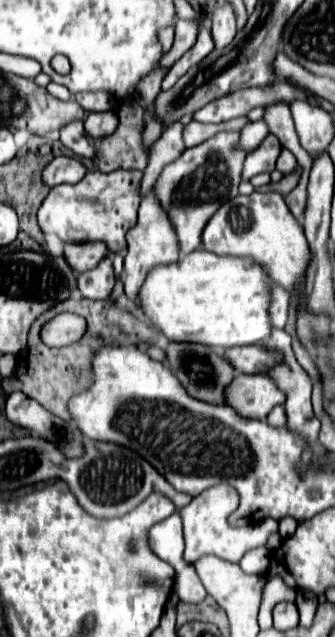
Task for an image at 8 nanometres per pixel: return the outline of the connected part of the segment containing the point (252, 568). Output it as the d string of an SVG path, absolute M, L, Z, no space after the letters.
M258 548L258 550L252 550L252 552L244 554L244 558L240 560L240 568L246 574L254 574L254 576L266 574L268 572L268 550Z

